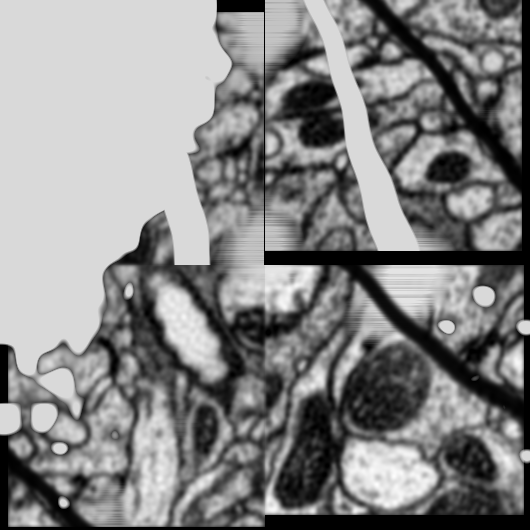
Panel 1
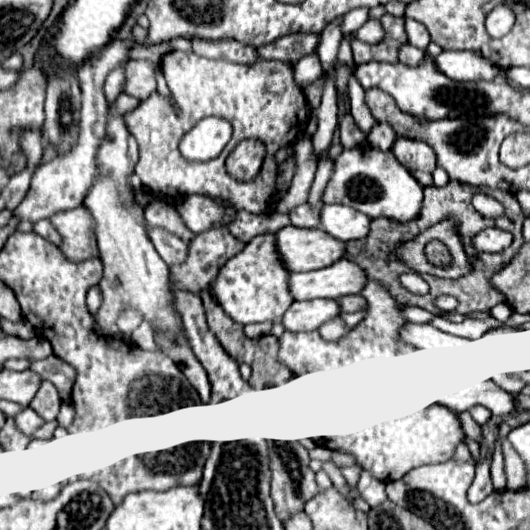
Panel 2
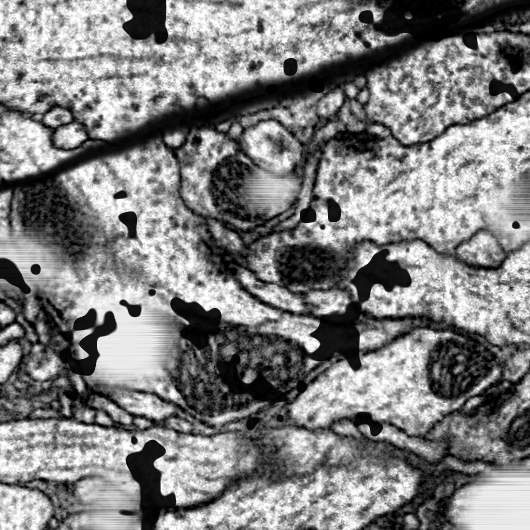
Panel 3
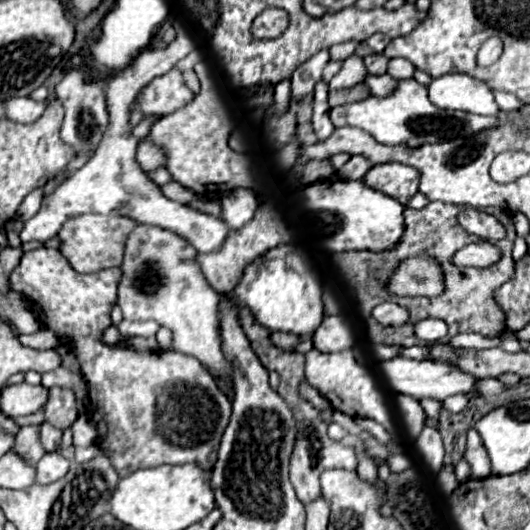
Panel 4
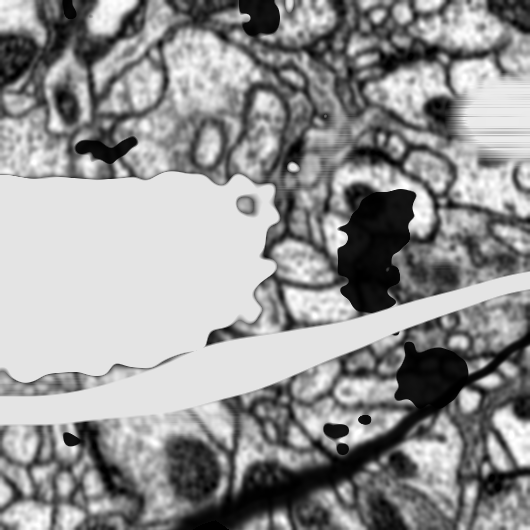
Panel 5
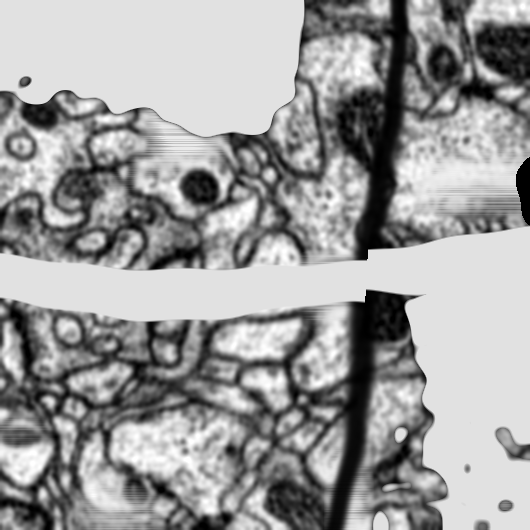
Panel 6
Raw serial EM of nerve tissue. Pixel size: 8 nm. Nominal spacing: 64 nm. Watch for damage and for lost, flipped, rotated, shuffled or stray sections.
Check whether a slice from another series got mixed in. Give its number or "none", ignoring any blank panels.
3

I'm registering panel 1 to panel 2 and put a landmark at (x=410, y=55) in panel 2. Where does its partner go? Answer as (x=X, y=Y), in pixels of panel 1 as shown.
(x=396, y=48)

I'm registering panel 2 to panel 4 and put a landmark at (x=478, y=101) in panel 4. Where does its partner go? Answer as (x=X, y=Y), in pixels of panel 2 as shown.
(x=487, y=73)

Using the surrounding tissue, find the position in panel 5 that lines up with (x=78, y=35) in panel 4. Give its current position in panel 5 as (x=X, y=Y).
(x=58, y=32)

